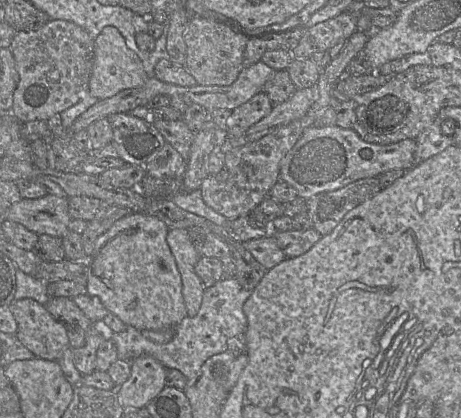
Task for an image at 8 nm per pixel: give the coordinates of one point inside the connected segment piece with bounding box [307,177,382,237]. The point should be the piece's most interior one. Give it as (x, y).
(327, 209)

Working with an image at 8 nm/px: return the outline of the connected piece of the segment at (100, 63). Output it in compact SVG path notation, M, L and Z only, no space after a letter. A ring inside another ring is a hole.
M106 26L95 39L94 58L89 81L90 95L97 102L111 99L124 90L144 85L149 74L137 54L128 48L125 38L113 26Z

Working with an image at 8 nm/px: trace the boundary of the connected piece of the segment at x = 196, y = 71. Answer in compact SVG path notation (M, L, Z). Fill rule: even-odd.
M188 16L185 33L187 56L185 68L195 78L197 84L205 86L228 86L240 77L245 68L245 52L248 40L228 26L201 18Z

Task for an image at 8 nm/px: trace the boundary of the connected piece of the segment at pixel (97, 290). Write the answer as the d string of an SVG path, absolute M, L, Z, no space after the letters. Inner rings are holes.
M129 213L115 221L100 235L89 257L86 257L87 294L97 296L106 309L127 327L142 330L175 328L186 316L182 275L177 259L167 243L168 226L155 216Z

